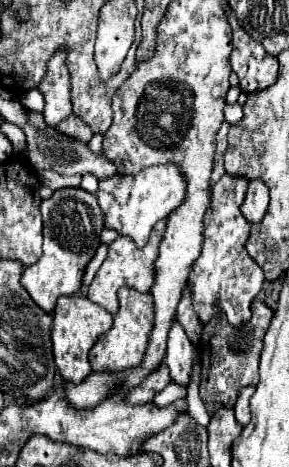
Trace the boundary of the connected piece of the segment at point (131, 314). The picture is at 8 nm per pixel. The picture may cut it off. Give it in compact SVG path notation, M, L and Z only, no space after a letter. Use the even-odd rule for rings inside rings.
M123 287L119 289L119 311L113 315L113 327L105 335L99 337L95 347L91 349L91 365L93 371L99 369L129 369L135 365L141 365L145 351L147 351L147 341L151 335L151 325L155 325L155 311L153 311L153 301L149 293L139 293L137 289Z

